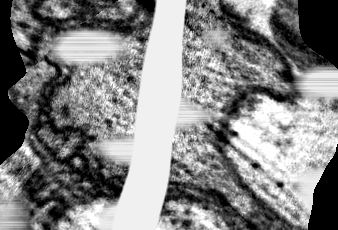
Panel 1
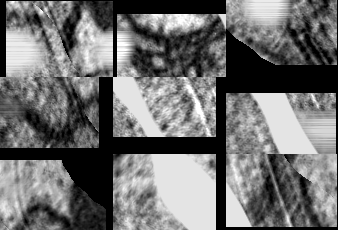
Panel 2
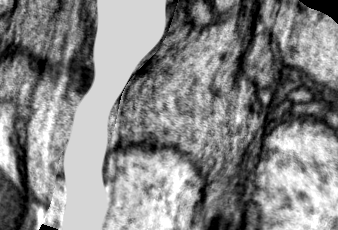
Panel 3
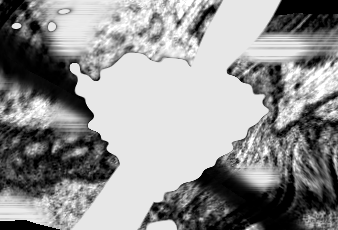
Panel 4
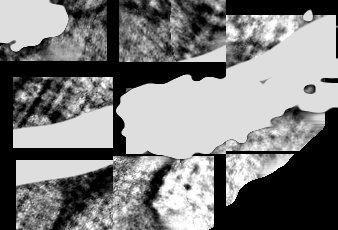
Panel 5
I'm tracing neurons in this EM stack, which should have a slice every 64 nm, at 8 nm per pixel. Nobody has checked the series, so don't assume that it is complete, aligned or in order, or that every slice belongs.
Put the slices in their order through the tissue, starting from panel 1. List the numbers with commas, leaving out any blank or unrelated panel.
1, 2, 3, 4, 5

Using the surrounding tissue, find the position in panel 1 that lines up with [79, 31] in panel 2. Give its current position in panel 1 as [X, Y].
[253, 24]

